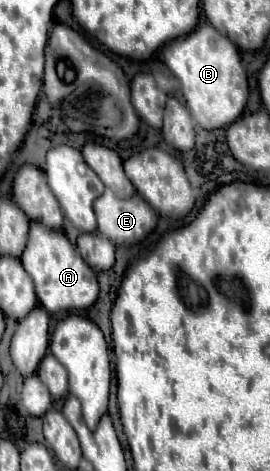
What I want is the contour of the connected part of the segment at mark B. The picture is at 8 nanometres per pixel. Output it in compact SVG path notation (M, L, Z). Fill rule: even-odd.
M200 20L194 32L168 42L162 50L162 58L170 72L180 80L186 106L202 128L216 130L228 126L244 112L248 102L248 78L242 66L240 50L210 22Z

